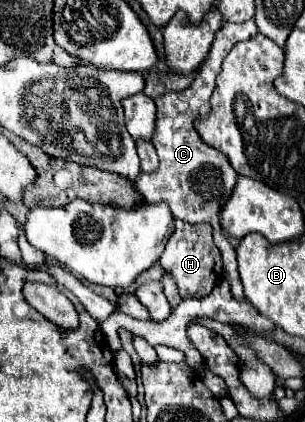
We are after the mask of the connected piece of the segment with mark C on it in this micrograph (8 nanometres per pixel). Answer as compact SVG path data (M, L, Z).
M248 20L242 24L228 24L226 22L216 32L210 54L204 60L204 64L200 66L200 74L194 78L194 82L178 94L164 94L164 96L154 98L154 102L158 106L158 118L156 118L156 132L154 132L152 144L158 152L160 168L150 176L140 174L134 180L136 190L142 194L142 198L146 202L152 202L152 204L154 202L166 202L170 206L174 218L180 218L182 222L188 222L188 224L208 222L212 226L214 242L218 244L218 248L222 252L224 278L230 282L232 294L236 300L244 300L244 294L242 294L242 284L240 284L238 270L236 270L236 252L228 244L226 236L222 234L220 210L222 210L222 204L226 204L226 200L230 198L230 192L234 190L238 174L228 164L230 160L226 160L226 156L222 156L222 152L218 152L216 148L210 148L198 136L198 130L194 128L194 120L198 120L198 116L210 114L210 96L214 92L216 76L222 70L222 60L226 58L230 48L236 42L254 38L256 34L258 34L258 26L254 24L254 20Z

